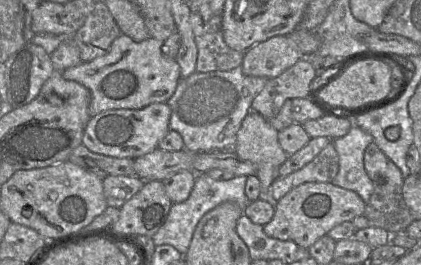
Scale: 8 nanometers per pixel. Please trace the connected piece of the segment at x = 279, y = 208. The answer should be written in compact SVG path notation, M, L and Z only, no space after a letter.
M306 182L275 202L274 215L271 221L263 226L263 231L271 238L291 240L303 248L308 248L335 226L361 215L365 207L363 199L352 190L331 182Z

